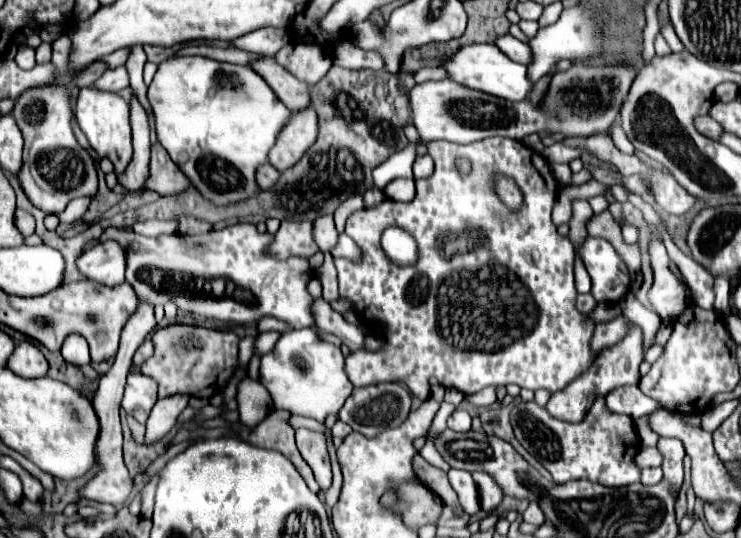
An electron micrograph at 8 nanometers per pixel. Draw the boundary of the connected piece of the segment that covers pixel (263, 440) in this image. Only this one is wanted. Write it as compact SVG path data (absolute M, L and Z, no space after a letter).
M273 410L257 428L251 430L249 434L249 442L261 448L271 448L277 450L281 454L285 454L295 468L299 470L299 474L303 476L303 480L307 482L307 486L319 494L319 484L315 482L315 476L309 468L309 464L303 460L303 456L299 454L297 446L295 446L295 438L293 438L293 428L289 424L289 418L293 414L285 412L285 410Z

